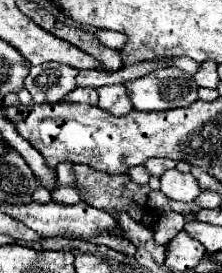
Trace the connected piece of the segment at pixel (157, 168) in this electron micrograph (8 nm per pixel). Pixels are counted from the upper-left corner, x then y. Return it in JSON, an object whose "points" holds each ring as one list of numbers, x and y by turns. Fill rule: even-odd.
{"points":[[149,158,149,160,145,160,145,170,147,172,151,172,153,176,163,176,163,172,165,170,169,170,169,168,173,168,177,162,173,162,173,160,167,160,167,158]]}

